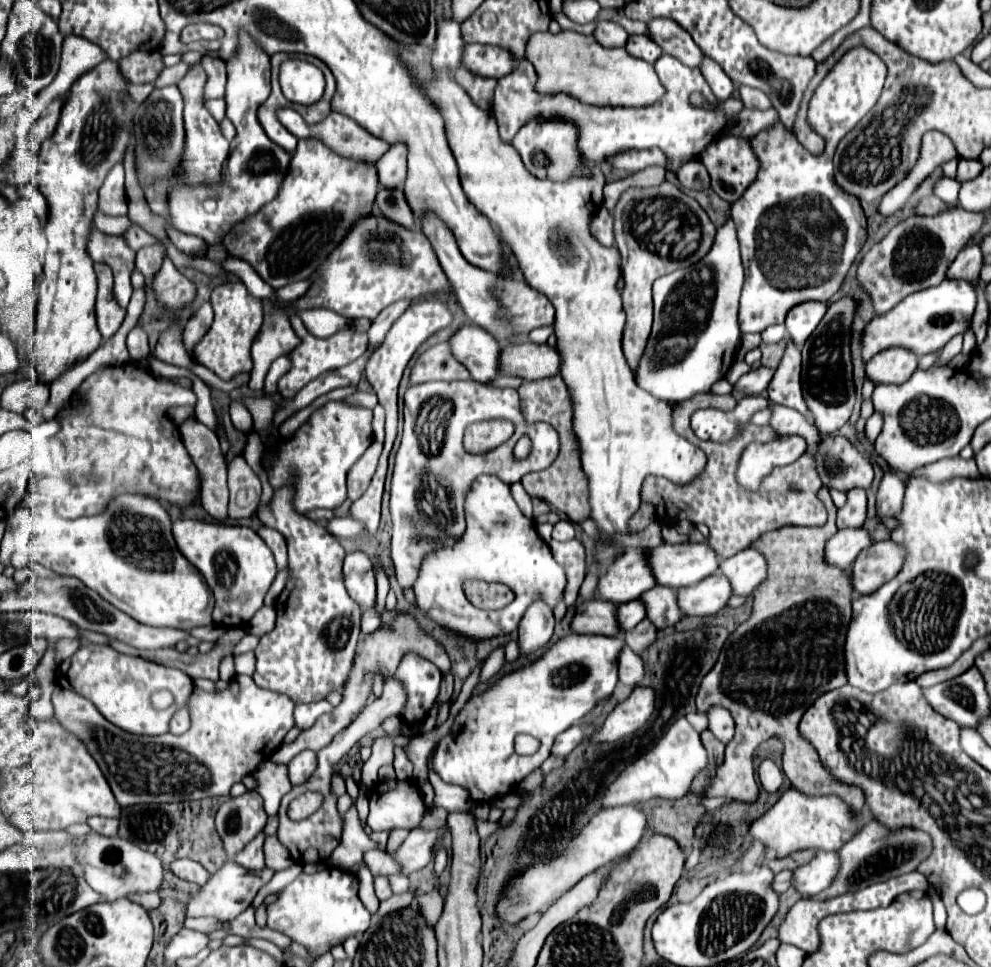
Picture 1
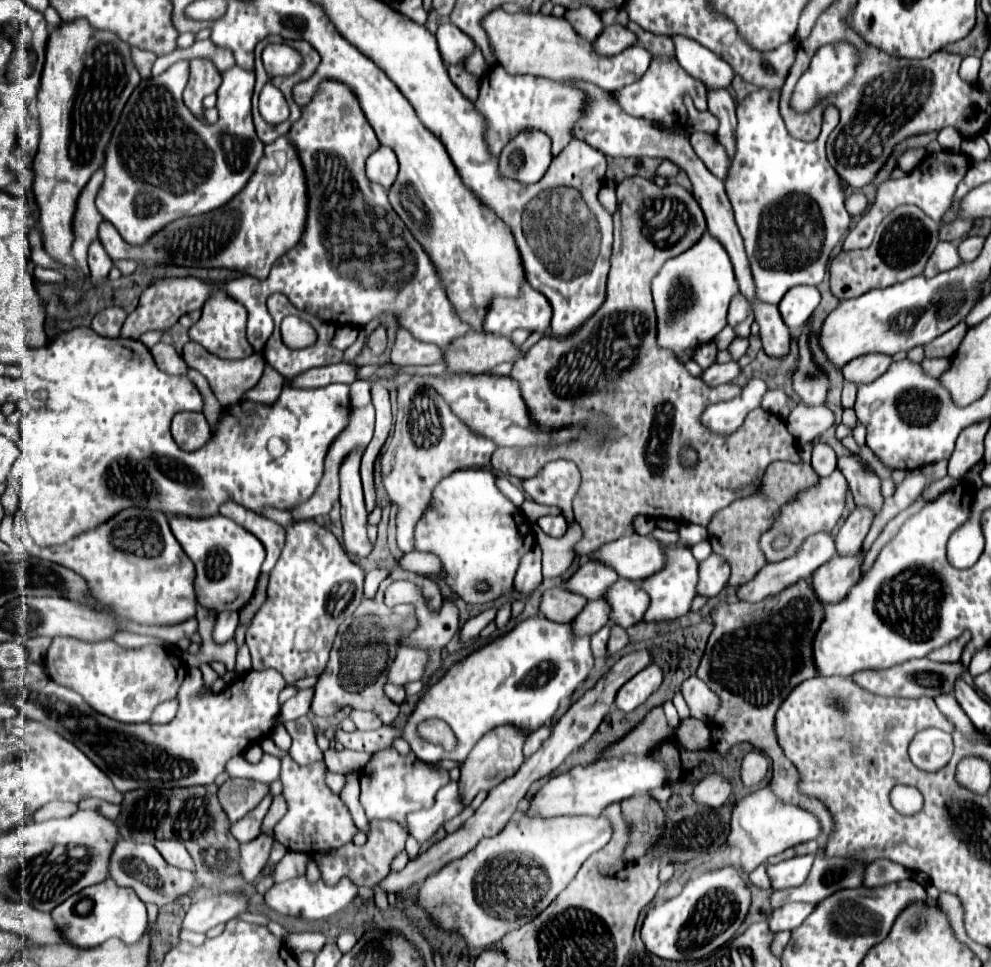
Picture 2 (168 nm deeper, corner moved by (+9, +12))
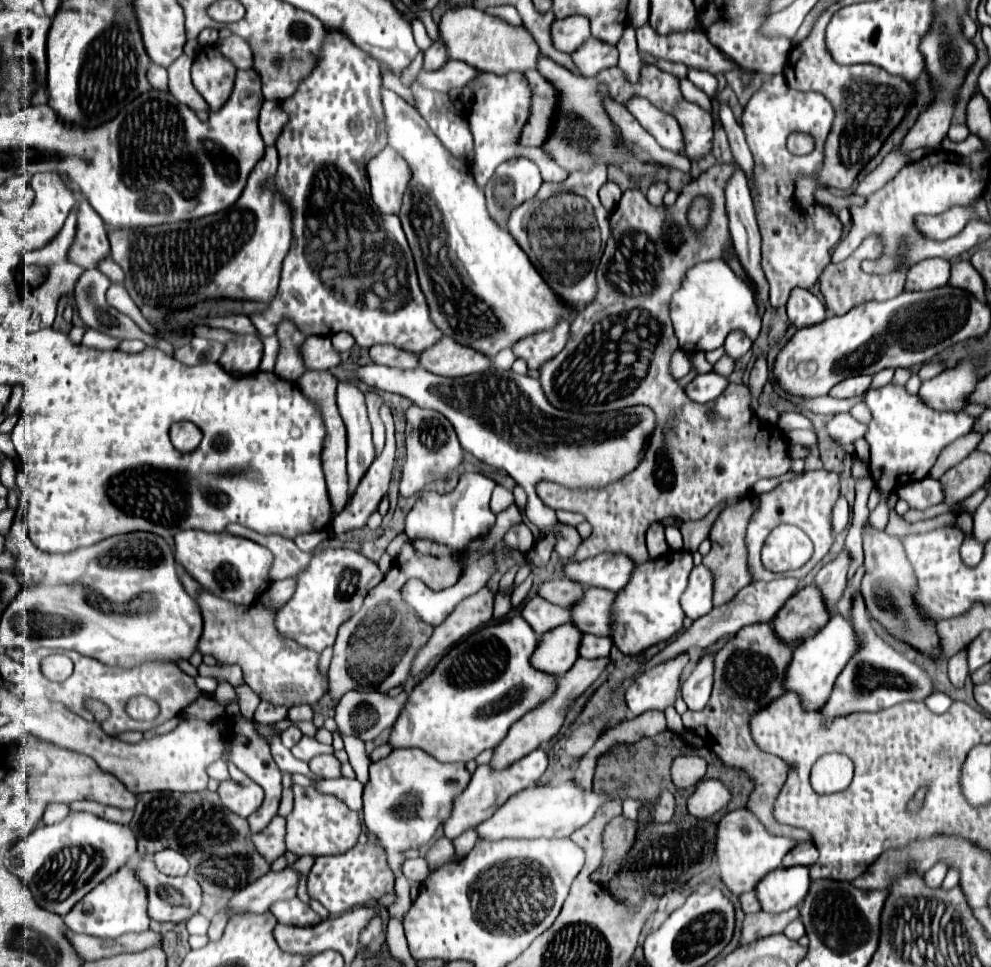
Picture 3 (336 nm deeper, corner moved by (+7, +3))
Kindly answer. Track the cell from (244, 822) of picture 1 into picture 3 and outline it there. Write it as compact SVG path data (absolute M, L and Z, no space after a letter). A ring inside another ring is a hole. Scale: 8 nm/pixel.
M232 779L222 781L218 787L218 795L222 799L222 803L234 811L240 817L248 817L250 813L254 813L262 801L264 801L264 791L262 787L258 787L254 781L246 779L242 783L234 783Z

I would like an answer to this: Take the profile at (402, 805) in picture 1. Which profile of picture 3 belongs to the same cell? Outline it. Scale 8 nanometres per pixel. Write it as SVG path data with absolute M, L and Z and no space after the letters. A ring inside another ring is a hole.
M394 749L388 757L372 763L370 767L372 775L364 787L362 817L366 831L378 839L378 845L386 851L388 865L394 871L398 898L388 909L389 917L403 922L412 902L410 883L400 871L400 865L404 861L402 851L410 847L420 849L434 837L436 829L444 823L446 815L450 815L450 807L454 805L456 795L460 795L464 787L470 783L472 773L466 769L466 763L442 763L422 749ZM404 767L406 775L402 773Z

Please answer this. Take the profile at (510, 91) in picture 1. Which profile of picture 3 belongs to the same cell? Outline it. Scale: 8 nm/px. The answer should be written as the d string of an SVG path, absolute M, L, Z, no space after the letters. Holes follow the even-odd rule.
M478 71L478 75L468 83L470 91L474 93L474 105L468 113L470 131L474 137L474 159L470 165L470 173L474 181L484 187L488 179L492 177L494 169L514 157L528 157L532 163L538 165L542 181L564 181L568 173L560 169L554 161L550 161L542 149L538 147L524 147L518 143L518 135L528 119L528 105L532 91L528 87L528 81L522 73L510 73L510 75L490 75L484 71Z

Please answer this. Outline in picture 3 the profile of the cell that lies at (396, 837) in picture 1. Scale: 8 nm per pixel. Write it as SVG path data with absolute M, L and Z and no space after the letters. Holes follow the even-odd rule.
M368 835L366 845L354 845L342 855L318 857L308 873L308 895L320 901L332 915L346 913L354 907L376 903L382 895L394 893L394 873L388 867L386 853L376 845L376 839Z

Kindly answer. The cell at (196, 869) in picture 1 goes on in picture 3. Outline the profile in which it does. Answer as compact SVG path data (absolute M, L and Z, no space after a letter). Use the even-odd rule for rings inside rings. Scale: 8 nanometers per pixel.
M172 849L158 851L154 855L154 865L158 867L158 871L162 871L164 875L170 875L170 877L180 877L180 875L188 873L188 859L182 853L172 851Z

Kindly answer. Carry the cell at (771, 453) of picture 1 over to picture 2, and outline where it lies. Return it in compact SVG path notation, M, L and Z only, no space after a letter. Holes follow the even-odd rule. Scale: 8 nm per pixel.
M794 406L786 418L788 432L800 442L808 444L826 432L834 424L834 414L826 406L808 408L808 406Z

